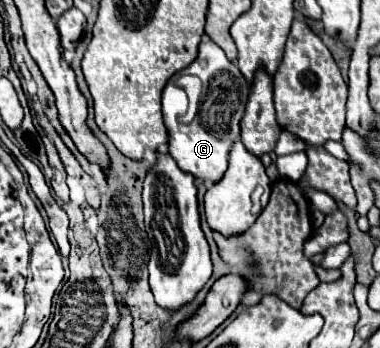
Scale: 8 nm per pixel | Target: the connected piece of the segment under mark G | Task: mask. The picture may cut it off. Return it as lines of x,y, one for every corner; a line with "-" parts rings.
204,34
198,58
186,70
177,72
166,84
162,94
162,112
168,128
170,156
176,160
180,170
202,182
216,184
222,180
224,172
228,170
230,148
240,140
240,120
244,116
248,94
248,82
238,66
228,62
226,54

